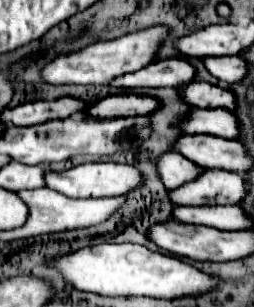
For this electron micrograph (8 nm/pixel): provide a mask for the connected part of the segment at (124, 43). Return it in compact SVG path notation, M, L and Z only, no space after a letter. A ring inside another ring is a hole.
M152 26L144 32L126 34L114 40L92 42L76 52L62 52L44 64L40 76L46 84L108 84L110 78L148 66L154 60L158 46L164 42L166 32L168 30L164 26Z

